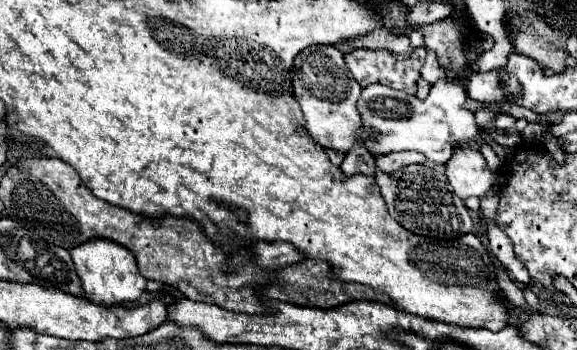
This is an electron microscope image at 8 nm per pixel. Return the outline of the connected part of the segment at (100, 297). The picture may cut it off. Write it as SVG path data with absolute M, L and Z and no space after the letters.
M89 240L71 250L71 258L75 262L77 276L81 280L85 298L99 306L119 306L123 302L135 302L145 292L147 280L139 274L135 256L109 240Z

